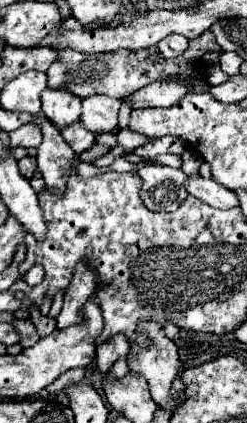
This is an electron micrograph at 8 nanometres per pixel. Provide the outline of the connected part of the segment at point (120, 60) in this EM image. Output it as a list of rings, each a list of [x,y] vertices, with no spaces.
[[[204,32],[198,38],[190,40],[190,48],[170,60],[148,60],[148,54],[152,50],[140,50],[140,52],[130,52],[130,50],[118,50],[118,52],[108,52],[108,54],[84,54],[84,52],[74,52],[70,48],[58,50],[58,60],[52,62],[48,68],[48,88],[52,90],[66,90],[72,92],[80,98],[92,96],[92,94],[106,94],[114,98],[124,98],[134,94],[136,90],[144,88],[152,80],[160,80],[162,76],[182,76],[190,78],[192,74],[198,74],[200,70],[206,70],[206,64],[202,64],[202,54],[206,50],[220,50],[218,44],[214,42],[212,32]]]

